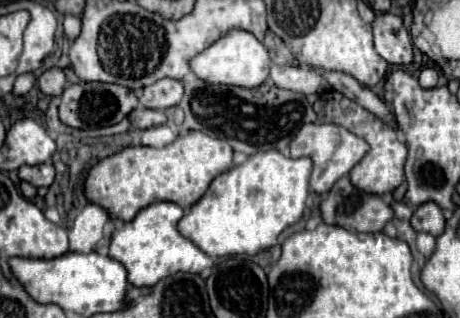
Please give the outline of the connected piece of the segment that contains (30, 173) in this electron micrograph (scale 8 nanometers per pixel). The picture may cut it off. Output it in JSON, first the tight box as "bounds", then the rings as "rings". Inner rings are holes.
{"bounds":[19,161,55,187],"rings":[[[47,161],[47,163],[41,163],[41,165],[23,165],[19,167],[19,179],[35,185],[35,187],[49,187],[53,183],[53,177],[55,177],[55,169],[53,169],[53,163]]]}

